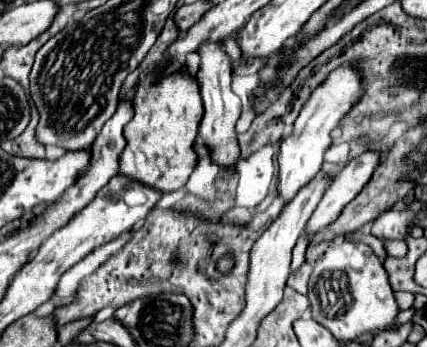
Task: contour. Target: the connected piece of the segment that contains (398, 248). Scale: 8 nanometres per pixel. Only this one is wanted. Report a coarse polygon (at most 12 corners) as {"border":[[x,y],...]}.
{"border":[[384,240],[390,256],[406,256],[404,240]]}

